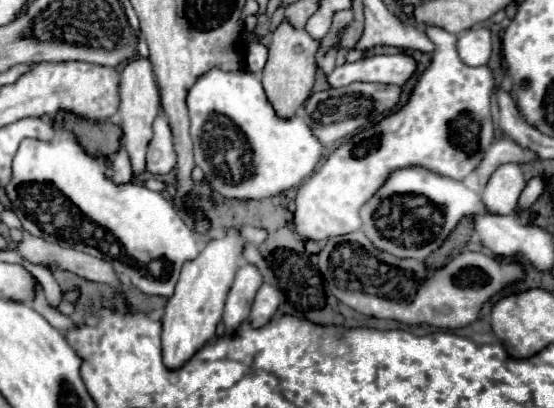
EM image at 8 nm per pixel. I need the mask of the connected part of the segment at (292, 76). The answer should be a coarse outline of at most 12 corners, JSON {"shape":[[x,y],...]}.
{"shape":[[289,22],[273,34],[263,88],[293,116],[311,94],[317,40]]}

